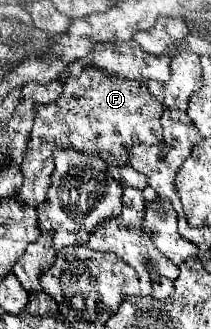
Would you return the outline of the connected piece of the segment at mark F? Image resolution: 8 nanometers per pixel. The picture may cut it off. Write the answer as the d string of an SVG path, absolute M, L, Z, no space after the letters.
M94 65L84 67L76 77L70 75L64 81L60 101L48 105L48 111L45 105L39 105L35 109L30 145L20 167L24 173L24 183L18 191L18 199L34 207L38 207L46 199L54 171L53 151L56 147L74 149L84 155L96 155L104 159L108 167L124 167L130 165L130 147L138 143L162 145L164 135L160 119L164 107L150 95L148 83L150 81L144 84L118 75L106 75Z

